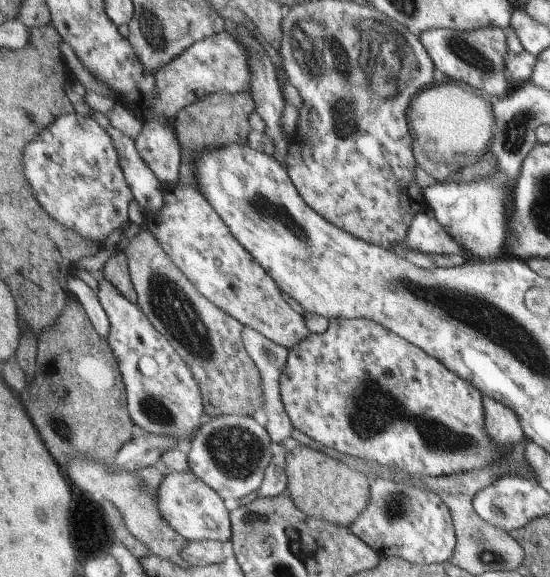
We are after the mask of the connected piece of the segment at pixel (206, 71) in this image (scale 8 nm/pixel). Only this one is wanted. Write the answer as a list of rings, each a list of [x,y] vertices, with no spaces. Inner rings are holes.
[[[226,30],[189,47],[184,54],[158,71],[157,78],[159,93],[153,108],[153,117],[144,123],[144,131],[135,142],[142,157],[149,163],[158,179],[166,185],[173,186],[181,181],[184,162],[183,145],[176,133],[179,113],[208,94],[216,92],[237,94],[244,90],[248,92],[247,52],[239,45],[237,38]]]

